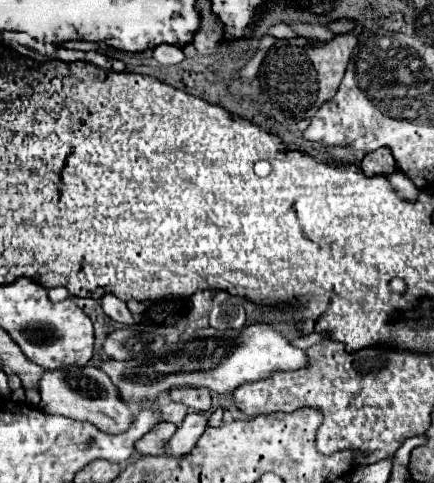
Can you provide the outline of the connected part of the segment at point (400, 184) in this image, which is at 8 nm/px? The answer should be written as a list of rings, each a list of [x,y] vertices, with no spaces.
[[[396,171],[394,175],[390,175],[388,177],[388,181],[394,185],[394,189],[400,193],[400,195],[404,195],[406,199],[410,199],[410,201],[414,201],[416,199],[416,195],[418,195],[418,189],[414,187],[414,183],[406,177],[406,175],[402,175],[402,171]]]

